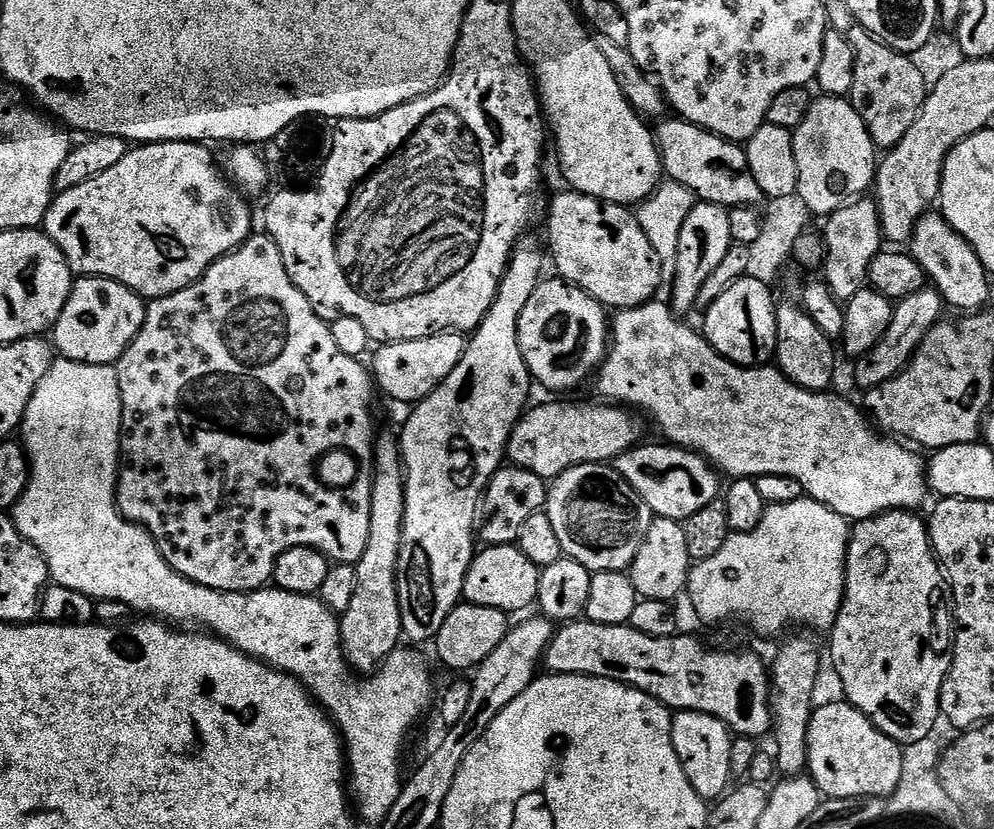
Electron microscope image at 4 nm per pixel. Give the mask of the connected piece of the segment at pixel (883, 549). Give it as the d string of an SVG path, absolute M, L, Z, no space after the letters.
M912 510L885 512L883 516L875 516L869 520L861 520L851 529L848 541L848 561L844 567L844 601L836 622L830 629L832 635L832 664L836 667L836 676L844 687L847 703L852 704L879 732L886 734L901 746L922 741L933 729L934 720L940 714L940 695L944 685L944 677L952 668L952 646L954 643L954 605L950 599L950 585L940 567L936 553L932 551L932 540L928 536L928 525L923 519L916 517Z

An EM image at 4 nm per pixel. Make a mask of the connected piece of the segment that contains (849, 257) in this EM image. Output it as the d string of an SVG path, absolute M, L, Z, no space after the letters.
M861 198L838 210L823 221L824 262L822 279L828 285L835 300L846 302L854 298L868 284L868 267L872 259L882 251L880 212L875 199Z

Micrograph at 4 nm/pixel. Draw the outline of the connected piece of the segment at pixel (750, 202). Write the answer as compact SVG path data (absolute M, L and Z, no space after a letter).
M661 119L657 123L661 124L654 128L656 148L660 152L662 172L667 179L682 182L682 186L686 186L695 194L697 201L705 204L717 204L729 210L756 206L758 202L761 203L765 199L758 182L754 182L754 174L750 174L747 151L739 143L723 140L720 136L714 135L713 132L707 132L704 128L700 128L688 120L668 119Z

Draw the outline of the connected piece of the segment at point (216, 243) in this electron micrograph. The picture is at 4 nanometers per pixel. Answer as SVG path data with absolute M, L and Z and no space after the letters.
M162 142L161 144L142 144L133 147L124 155L122 162L118 162L118 166L110 166L110 170L98 174L98 178L90 178L86 182L82 182L82 186L74 186L70 190L59 193L44 216L43 235L54 241L58 250L62 250L64 262L72 267L72 271L77 277L101 276L107 280L113 280L126 286L131 292L137 292L148 302L160 300L178 290L189 288L194 281L203 278L206 270L214 262L218 262L218 258L239 248L254 232L252 212L248 209L249 201L237 191L232 181L224 175L221 165L217 161L215 164L211 154L204 148L207 147L200 142Z

